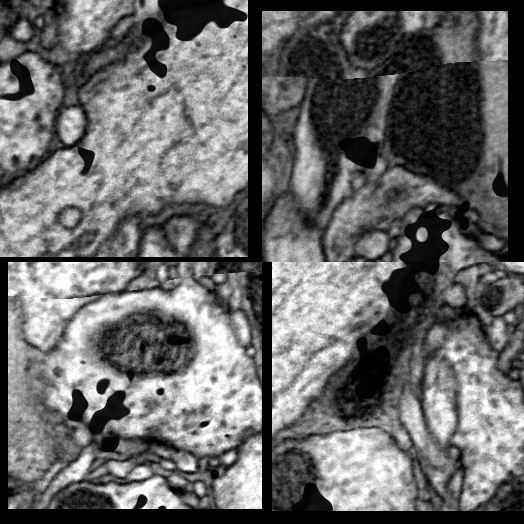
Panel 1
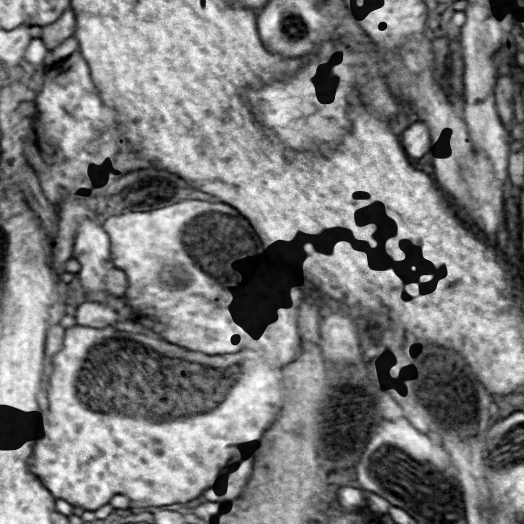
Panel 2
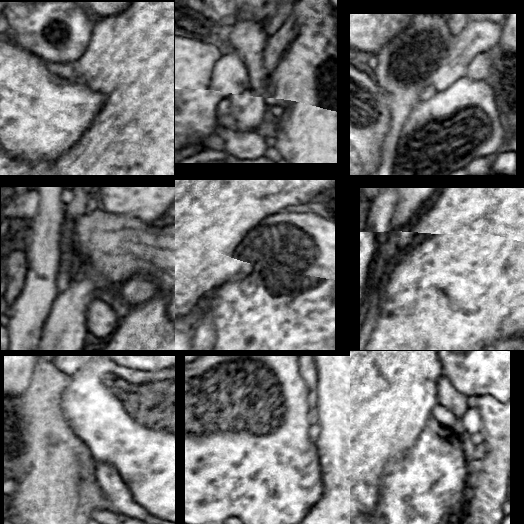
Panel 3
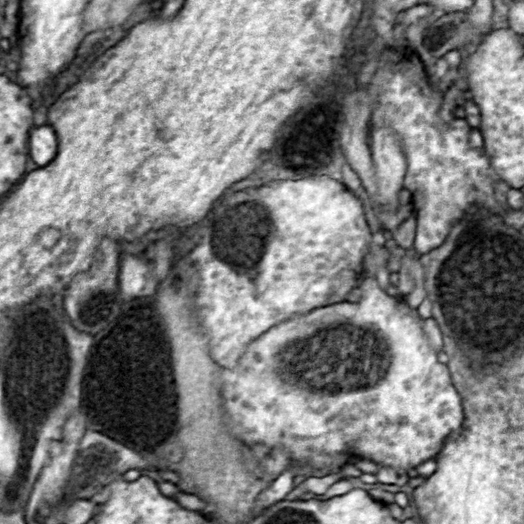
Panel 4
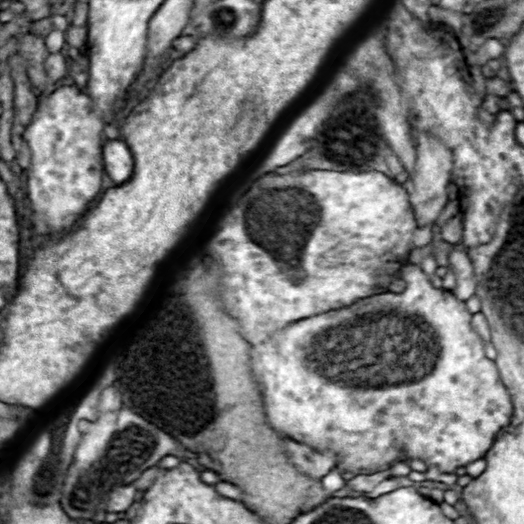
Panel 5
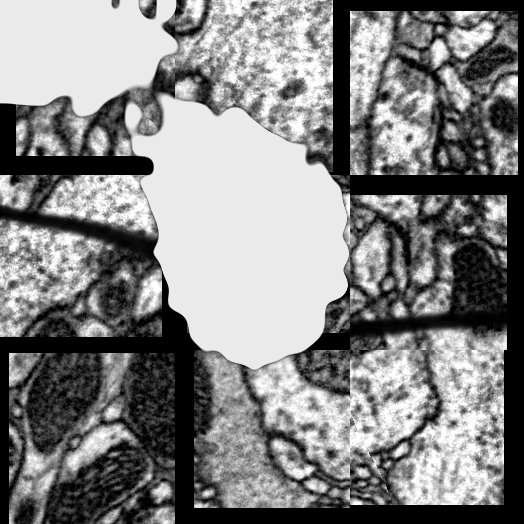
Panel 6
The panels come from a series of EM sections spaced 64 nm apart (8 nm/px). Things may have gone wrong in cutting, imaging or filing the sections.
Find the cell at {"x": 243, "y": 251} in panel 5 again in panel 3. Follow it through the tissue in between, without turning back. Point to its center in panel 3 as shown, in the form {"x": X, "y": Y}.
{"x": 321, "y": 288}

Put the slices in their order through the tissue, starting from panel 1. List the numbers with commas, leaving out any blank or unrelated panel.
1, 4, 5, 6, 2, 3

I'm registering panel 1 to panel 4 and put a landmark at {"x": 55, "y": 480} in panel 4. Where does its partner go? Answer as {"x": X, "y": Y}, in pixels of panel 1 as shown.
{"x": 355, "y": 210}

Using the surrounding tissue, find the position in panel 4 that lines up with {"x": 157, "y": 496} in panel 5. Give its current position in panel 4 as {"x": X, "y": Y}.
{"x": 118, "y": 509}

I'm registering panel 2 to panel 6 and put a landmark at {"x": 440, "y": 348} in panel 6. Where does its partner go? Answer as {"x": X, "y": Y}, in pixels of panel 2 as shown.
{"x": 26, "y": 371}

